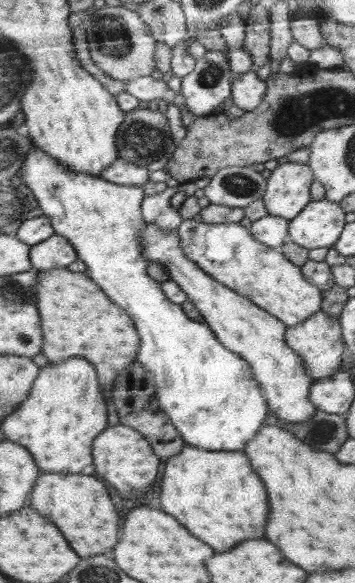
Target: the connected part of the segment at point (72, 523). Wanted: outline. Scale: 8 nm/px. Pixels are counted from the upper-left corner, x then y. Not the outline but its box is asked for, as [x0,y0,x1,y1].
[32,473,122,557]

